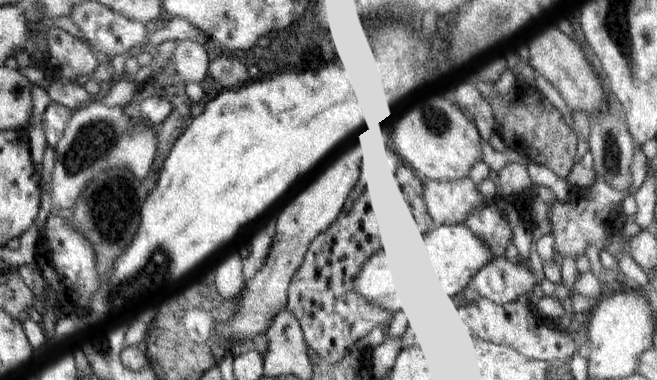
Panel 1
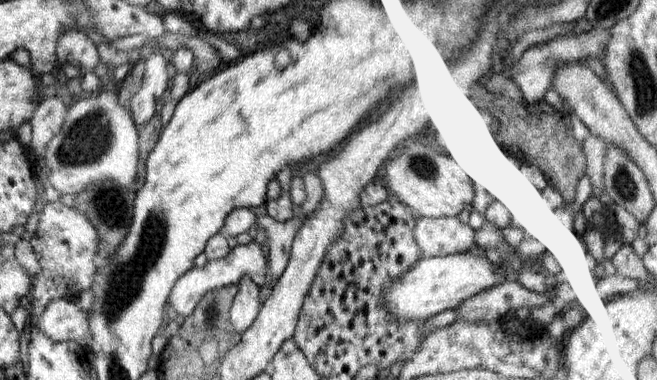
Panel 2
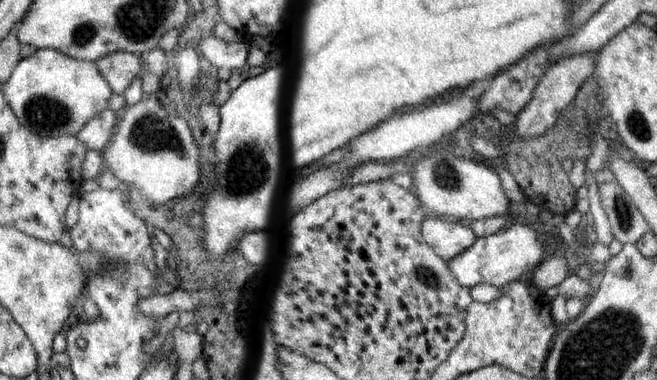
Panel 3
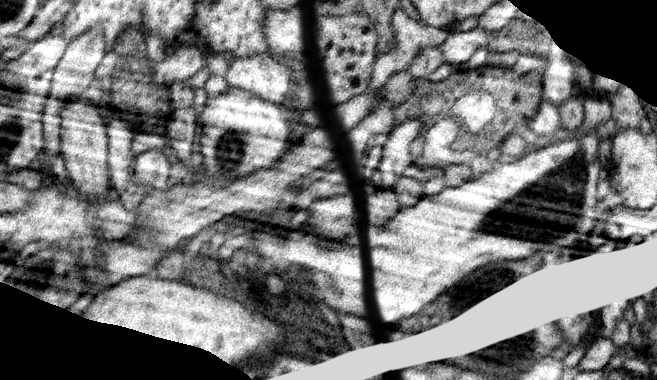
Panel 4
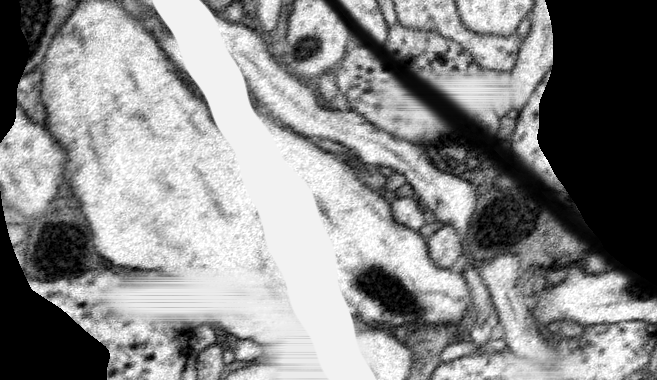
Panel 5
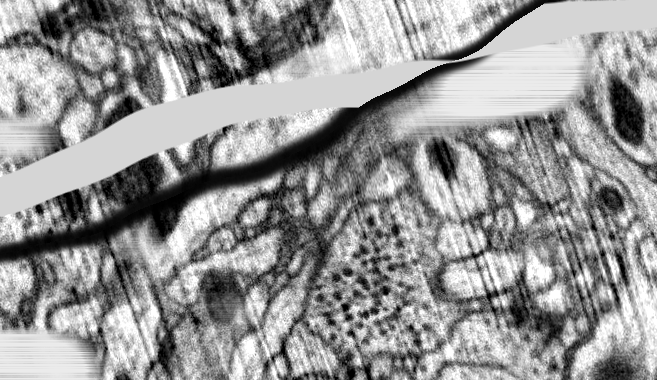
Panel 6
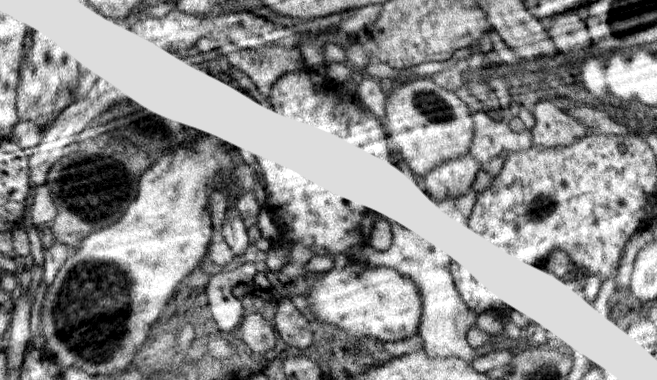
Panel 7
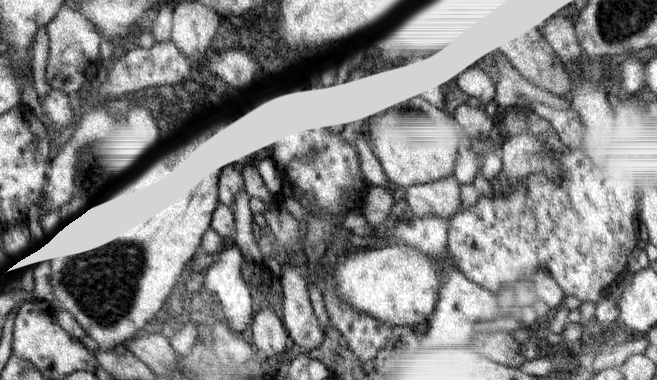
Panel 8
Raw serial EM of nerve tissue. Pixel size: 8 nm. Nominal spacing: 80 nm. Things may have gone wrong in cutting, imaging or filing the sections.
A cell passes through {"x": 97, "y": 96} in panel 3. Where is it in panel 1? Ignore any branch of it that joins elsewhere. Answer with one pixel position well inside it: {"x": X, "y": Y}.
{"x": 1, "y": 99}

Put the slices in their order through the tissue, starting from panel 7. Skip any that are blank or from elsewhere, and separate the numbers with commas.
7, 8, 4, 1, 2, 6, 5, 3

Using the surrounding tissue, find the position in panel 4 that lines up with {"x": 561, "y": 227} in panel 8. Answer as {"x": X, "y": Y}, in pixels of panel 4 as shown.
{"x": 160, "y": 11}

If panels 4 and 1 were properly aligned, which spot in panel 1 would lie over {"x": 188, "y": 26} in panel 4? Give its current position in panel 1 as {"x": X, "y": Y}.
{"x": 527, "y": 203}

